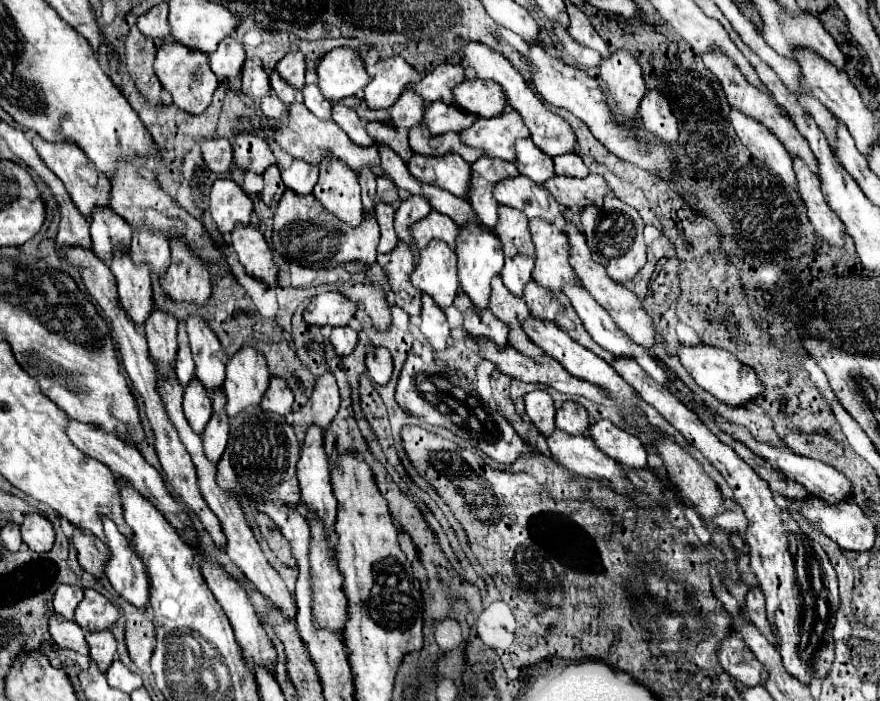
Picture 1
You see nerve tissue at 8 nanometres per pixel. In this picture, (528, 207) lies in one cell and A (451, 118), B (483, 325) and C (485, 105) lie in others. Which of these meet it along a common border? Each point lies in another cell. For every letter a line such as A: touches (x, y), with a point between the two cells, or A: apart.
A: apart
B: apart
C: apart

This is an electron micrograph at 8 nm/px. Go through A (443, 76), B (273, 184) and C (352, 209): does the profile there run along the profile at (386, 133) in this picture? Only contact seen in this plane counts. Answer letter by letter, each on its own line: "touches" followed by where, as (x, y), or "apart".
A: apart
B: apart
C: apart

